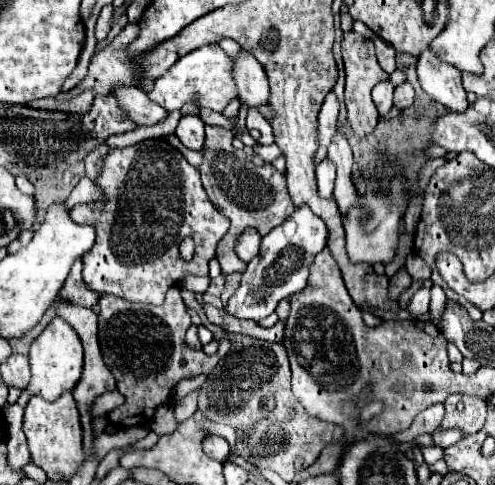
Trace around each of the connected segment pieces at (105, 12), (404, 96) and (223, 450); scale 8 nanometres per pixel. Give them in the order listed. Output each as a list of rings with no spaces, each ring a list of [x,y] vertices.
[[[112,4],[104,6],[102,12],[100,12],[100,18],[98,18],[98,24],[96,24],[96,38],[98,38],[98,42],[102,42],[102,40],[108,36],[108,32],[110,32],[110,18],[112,18],[112,12],[114,12]]]
[[[404,82],[404,84],[396,86],[396,90],[394,90],[394,106],[404,110],[404,108],[412,106],[412,102],[414,102],[414,88],[412,88],[412,84]]]
[[[210,436],[206,442],[204,442],[204,450],[210,458],[218,460],[218,462],[226,462],[228,456],[230,456],[230,448],[228,448],[228,442],[222,438],[222,436]]]

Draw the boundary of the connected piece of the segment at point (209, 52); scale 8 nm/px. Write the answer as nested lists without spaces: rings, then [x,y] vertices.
[[[208,44],[182,56],[164,76],[156,80],[154,90],[148,96],[152,102],[166,106],[166,110],[178,110],[192,100],[194,94],[200,96],[204,108],[212,108],[216,112],[222,112],[230,100],[238,98],[238,88],[232,78],[232,58],[218,44]]]

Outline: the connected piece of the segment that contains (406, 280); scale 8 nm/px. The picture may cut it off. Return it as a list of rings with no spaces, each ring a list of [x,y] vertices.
[[[400,268],[392,278],[390,278],[390,296],[398,298],[402,290],[406,290],[410,286],[410,274],[406,268]]]

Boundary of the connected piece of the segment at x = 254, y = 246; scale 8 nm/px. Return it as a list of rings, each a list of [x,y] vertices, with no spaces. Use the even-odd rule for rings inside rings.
[[[246,228],[236,240],[236,254],[240,260],[250,262],[260,248],[260,234],[256,228]]]

